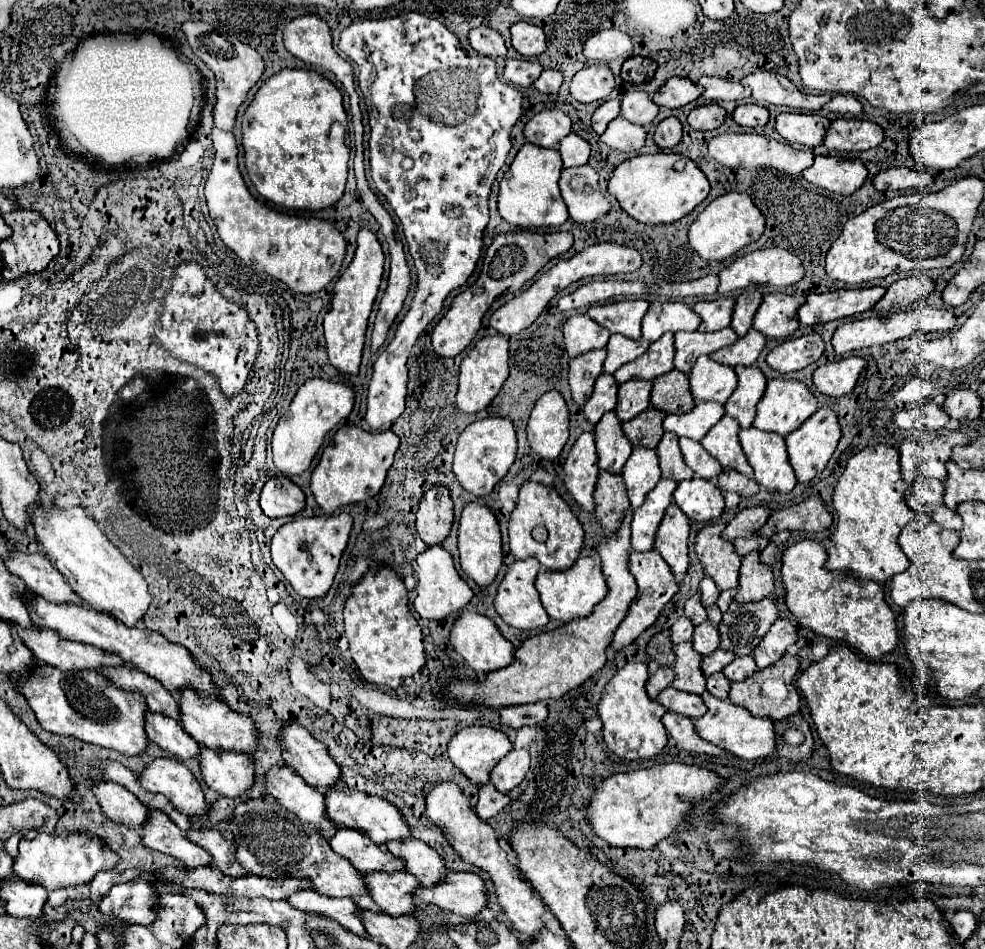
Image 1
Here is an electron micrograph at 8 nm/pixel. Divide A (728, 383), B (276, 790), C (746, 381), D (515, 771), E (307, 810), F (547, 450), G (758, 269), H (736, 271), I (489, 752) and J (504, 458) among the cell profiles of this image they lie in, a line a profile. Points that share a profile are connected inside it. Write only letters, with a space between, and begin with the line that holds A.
A
B E
C
D
F
G H
I
J

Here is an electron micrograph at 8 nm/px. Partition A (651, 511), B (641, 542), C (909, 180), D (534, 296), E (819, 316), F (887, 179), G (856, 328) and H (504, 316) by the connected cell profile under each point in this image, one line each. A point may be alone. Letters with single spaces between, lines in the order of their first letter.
A B
C F
D H
E
G

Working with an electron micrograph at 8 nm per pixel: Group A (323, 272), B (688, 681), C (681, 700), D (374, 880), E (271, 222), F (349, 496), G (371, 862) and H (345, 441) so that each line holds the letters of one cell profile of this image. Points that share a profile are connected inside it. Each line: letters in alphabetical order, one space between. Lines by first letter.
A E
B
C
D
F H
G

